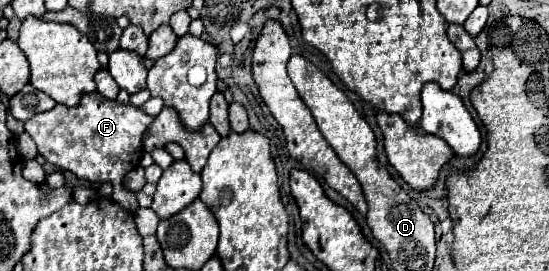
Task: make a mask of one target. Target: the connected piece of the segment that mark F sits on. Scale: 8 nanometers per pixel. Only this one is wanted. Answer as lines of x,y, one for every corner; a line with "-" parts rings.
91,93
75,107
55,105
49,111
35,113
25,123
25,131
33,137
47,163
67,169
79,179
91,183
111,183
112,199
124,209
134,212
139,204
135,194
123,187
123,179
129,171
139,167
143,155
143,133
151,123
153,117
143,113
139,107
121,105
101,97
99,93

